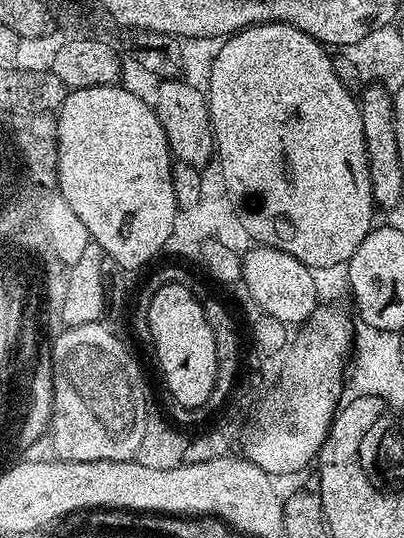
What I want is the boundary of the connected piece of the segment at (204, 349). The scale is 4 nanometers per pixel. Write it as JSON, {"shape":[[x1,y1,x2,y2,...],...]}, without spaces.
{"shape":[[163,282,145,307,151,333,150,345,155,346,155,362,159,365,159,374,171,393,171,398,179,406,187,410,206,407,209,396,213,392,213,384,217,380,217,344,213,344,213,328,209,328,209,320,203,311,202,301,187,286,179,282]]}

